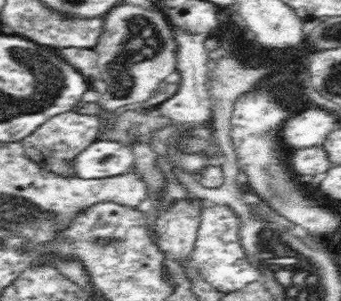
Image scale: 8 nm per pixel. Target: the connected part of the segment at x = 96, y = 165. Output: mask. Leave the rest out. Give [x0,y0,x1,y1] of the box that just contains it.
[75,138,136,180]

